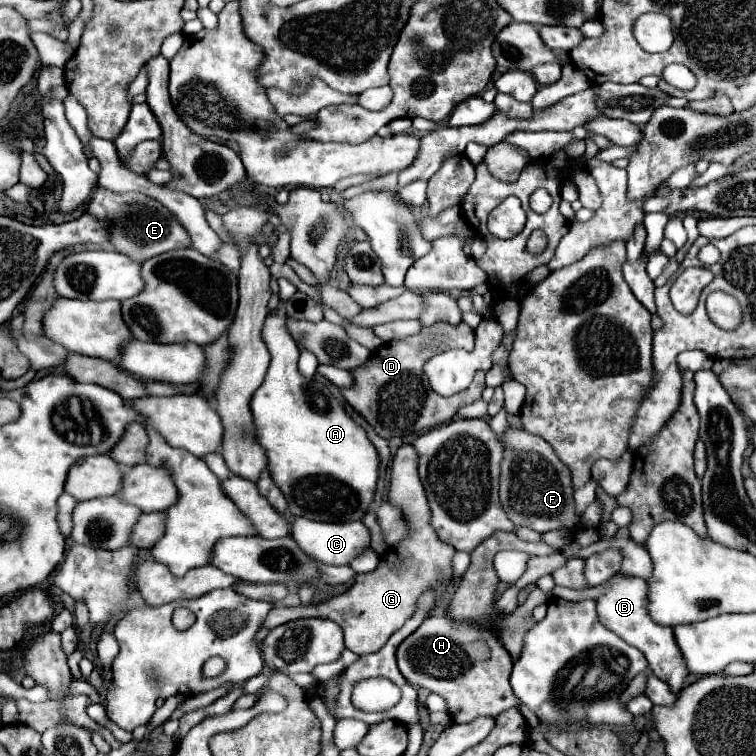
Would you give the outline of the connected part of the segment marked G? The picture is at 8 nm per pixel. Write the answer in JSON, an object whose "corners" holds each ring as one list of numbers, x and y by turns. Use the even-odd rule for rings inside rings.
{"corners":[[401,445,395,453,393,459,393,467,391,467,391,491,389,491,389,501,393,501,393,505,397,505,403,513,405,519,411,525,411,533,405,541,401,541,401,545,391,547,383,557,381,563,375,571,371,573,363,573,355,577,355,585,345,591,343,595,337,595,333,599,327,599,323,603,317,605,299,605,299,607,273,607,269,611,269,615,263,621,263,629,273,629,281,623,293,621,293,619,301,619,301,617,321,617,321,619,331,619,335,621,343,633,345,633,345,645,349,651,353,651,355,655,365,655,365,653,373,653,377,649,381,649,385,645,385,641,397,631,401,629,401,625,413,615,413,609,417,609,417,597,425,591,425,589,437,589,437,573,445,573,445,577,451,579,451,559,455,555,455,549,451,545,445,545,437,533,433,533,433,527,429,525,429,507,427,507,427,497,423,491,423,485,419,481,419,473,417,473,417,465,419,465,419,453,413,445]]}

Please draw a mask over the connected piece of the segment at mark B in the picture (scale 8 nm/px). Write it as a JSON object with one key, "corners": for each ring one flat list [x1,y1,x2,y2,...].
{"corners":[[611,577,613,585,597,599,597,613,599,613,599,621,615,631,623,641,627,641,629,645,637,647,649,661,649,669,655,677,659,677,661,681,669,683,669,687,677,693,683,689,683,681,689,675,689,669,683,661,681,649,675,641,673,629,671,627,663,627,657,625,649,611,647,611,647,583,639,581,635,577]]}

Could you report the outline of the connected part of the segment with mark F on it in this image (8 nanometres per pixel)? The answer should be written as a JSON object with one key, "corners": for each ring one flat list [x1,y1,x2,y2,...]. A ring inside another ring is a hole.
{"corners":[[509,429,501,435,505,445,505,457,501,463,501,503,507,517,519,527,525,525,537,533,555,529,579,529,581,519,573,501,573,483,569,467,557,457,553,447,537,435,525,433,525,429]]}

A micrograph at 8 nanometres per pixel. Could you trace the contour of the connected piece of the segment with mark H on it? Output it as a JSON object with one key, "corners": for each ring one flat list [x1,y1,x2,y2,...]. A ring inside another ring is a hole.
{"corners":[[429,615,421,627,411,633,397,649,397,665,401,675,415,687,429,689,445,697,453,723,473,721,479,715,499,715,507,709,519,709,509,675,513,669,513,657,503,647,497,635,481,623,453,623,449,617],[477,643,485,643,487,653,473,653]]}

